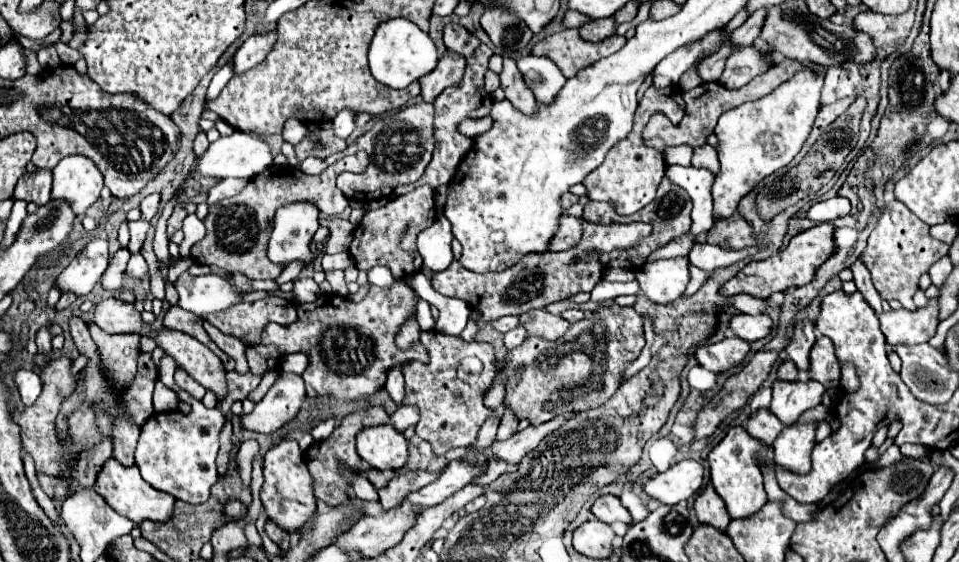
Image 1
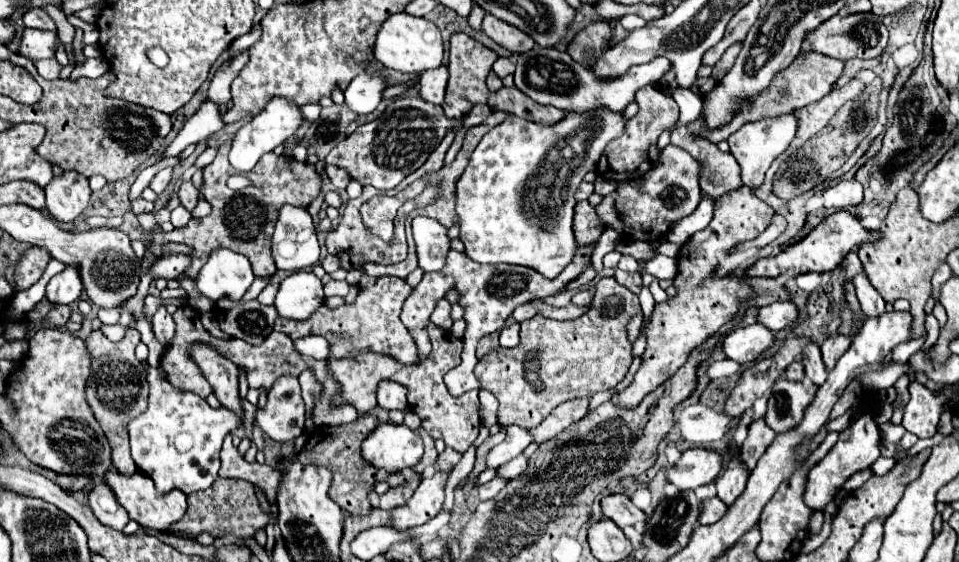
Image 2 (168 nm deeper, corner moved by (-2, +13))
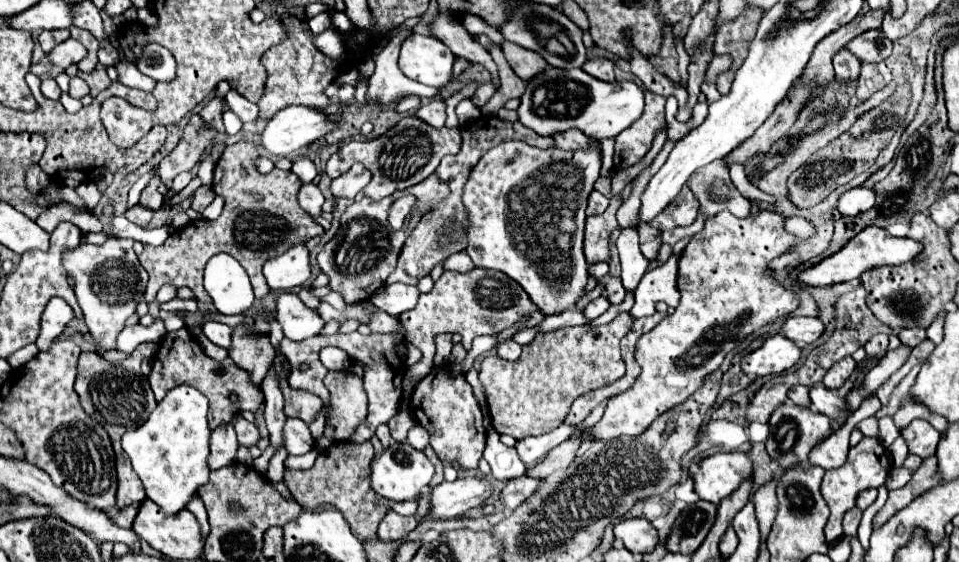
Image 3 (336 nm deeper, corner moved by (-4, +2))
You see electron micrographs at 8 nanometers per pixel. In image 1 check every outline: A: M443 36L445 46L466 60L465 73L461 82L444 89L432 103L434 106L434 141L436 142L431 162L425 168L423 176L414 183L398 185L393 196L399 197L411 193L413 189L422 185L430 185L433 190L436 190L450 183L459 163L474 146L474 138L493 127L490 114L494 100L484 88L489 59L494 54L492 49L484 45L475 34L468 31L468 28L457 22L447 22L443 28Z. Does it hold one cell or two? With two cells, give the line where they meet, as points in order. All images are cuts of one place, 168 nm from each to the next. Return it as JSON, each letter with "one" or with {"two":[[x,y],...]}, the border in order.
{"A":{"two":[[489,116],[466,118],[459,125],[461,132],[473,138]]}}

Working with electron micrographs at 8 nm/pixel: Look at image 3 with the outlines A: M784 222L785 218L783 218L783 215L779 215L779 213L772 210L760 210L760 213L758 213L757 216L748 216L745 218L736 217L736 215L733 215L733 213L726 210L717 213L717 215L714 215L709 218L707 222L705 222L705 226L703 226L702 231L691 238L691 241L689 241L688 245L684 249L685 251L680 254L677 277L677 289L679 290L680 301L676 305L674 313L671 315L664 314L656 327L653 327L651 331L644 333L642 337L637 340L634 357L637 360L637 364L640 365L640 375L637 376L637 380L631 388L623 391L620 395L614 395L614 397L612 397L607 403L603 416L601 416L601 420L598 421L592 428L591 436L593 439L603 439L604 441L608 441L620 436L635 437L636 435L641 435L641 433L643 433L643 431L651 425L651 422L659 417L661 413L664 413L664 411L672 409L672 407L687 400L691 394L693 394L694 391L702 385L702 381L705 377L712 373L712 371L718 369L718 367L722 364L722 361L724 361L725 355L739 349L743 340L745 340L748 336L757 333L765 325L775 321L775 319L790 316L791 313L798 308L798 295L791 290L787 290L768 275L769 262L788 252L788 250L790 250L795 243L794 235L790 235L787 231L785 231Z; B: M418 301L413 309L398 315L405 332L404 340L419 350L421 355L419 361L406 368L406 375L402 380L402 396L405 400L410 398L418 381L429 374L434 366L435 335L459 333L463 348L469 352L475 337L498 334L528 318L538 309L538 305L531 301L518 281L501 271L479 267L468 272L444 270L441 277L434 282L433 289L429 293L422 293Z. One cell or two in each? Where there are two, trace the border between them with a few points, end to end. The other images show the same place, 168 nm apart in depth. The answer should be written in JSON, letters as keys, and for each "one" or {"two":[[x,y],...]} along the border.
{"A":"one","B":"one"}

